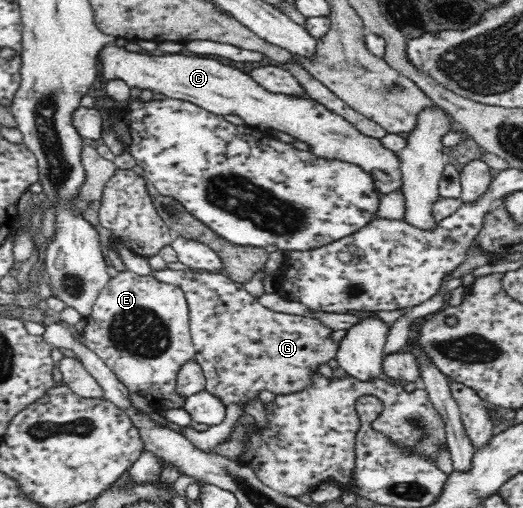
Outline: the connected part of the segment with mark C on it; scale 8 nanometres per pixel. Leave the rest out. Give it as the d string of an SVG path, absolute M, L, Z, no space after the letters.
M109 44L98 59L102 62L103 76L108 80L122 79L130 87L148 88L169 98L189 101L218 116L236 115L256 130L277 130L305 143L308 152L318 159L353 163L372 178L380 198L403 191L398 153L387 149L381 139L362 135L352 123L312 98L268 91L246 72L212 58L186 52L152 56L128 52L124 47Z

